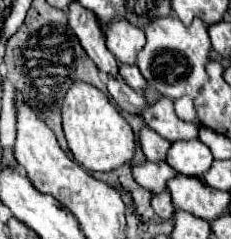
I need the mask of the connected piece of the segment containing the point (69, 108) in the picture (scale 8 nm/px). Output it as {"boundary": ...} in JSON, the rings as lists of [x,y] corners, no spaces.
{"boundary":[[[74,83],[68,89],[62,107],[62,127],[74,159],[88,171],[114,171],[134,159],[134,131],[108,97],[88,83]]]}

